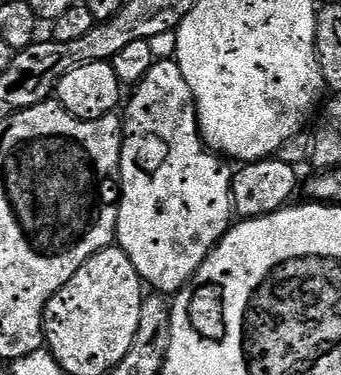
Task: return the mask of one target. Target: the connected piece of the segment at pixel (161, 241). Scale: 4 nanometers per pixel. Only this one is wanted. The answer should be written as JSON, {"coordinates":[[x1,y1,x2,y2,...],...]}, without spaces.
{"coordinates":[[158,59,147,70,147,74,142,78,141,83,132,89,133,97,128,100,123,108,123,150,121,151,121,202,117,206,117,234,115,237,116,247,122,248,131,258,131,266,140,274,142,281,149,284,154,293,176,294,192,281,193,276,200,270,201,264,210,252,217,247,217,243,225,237,226,232,231,227,234,219,233,211,233,173,234,169,218,153,206,148,205,141,201,138,201,127,197,121,197,103,193,101,191,86,187,86,187,78,183,78,183,70,179,70,176,59]]}

